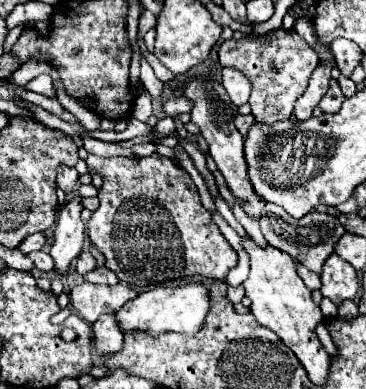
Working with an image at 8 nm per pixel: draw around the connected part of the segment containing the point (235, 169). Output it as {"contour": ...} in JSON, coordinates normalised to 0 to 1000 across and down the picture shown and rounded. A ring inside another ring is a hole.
{"contour":[[[536,198],[525,208],[508,208],[492,234],[503,244],[514,244],[530,260],[530,280],[525,280],[525,316],[536,316],[552,337],[552,352],[568,362],[574,383],[568,393],[579,398],[579,409],[596,424],[596,440],[612,450],[623,486],[634,491],[634,501],[661,517],[661,537],[672,542],[678,558],[689,563],[710,563],[716,537],[721,537],[721,517],[710,517],[689,486],[689,470],[678,465],[672,450],[672,409],[667,409],[667,352],[650,342],[650,332],[639,326],[639,301],[650,296],[650,275],[623,254],[623,239],[612,234],[612,224],[579,203],[579,198]]]}

